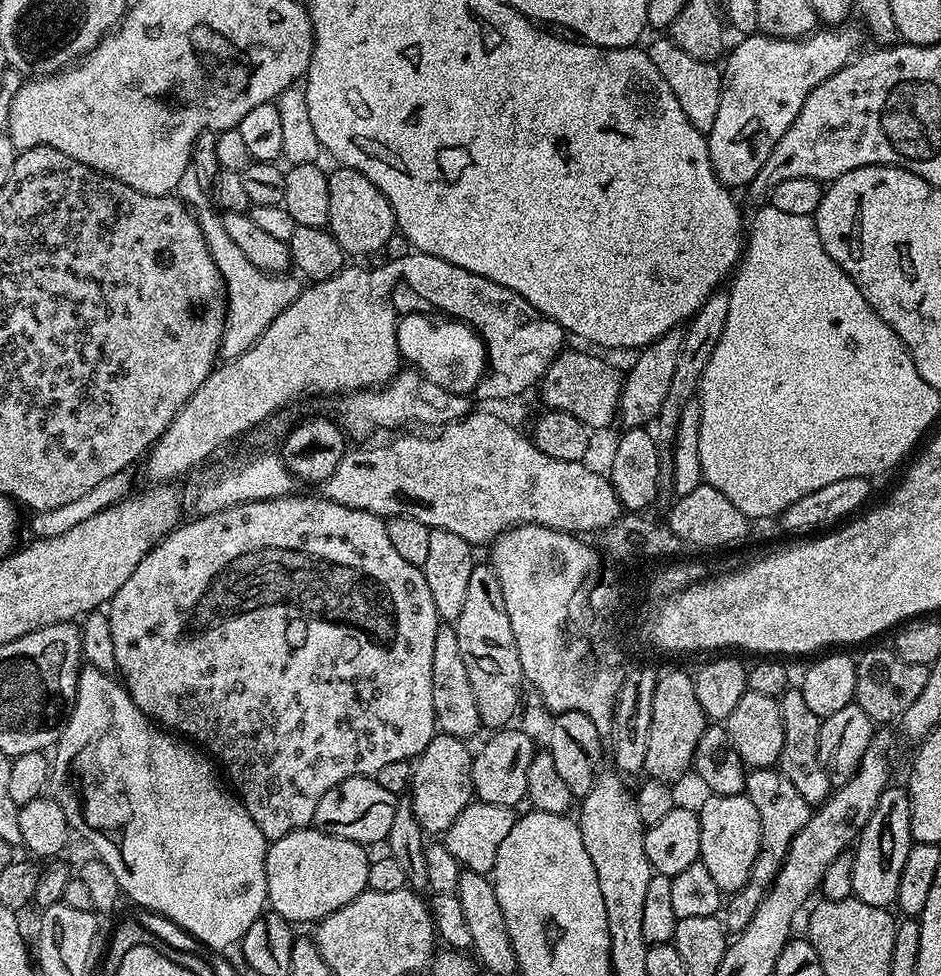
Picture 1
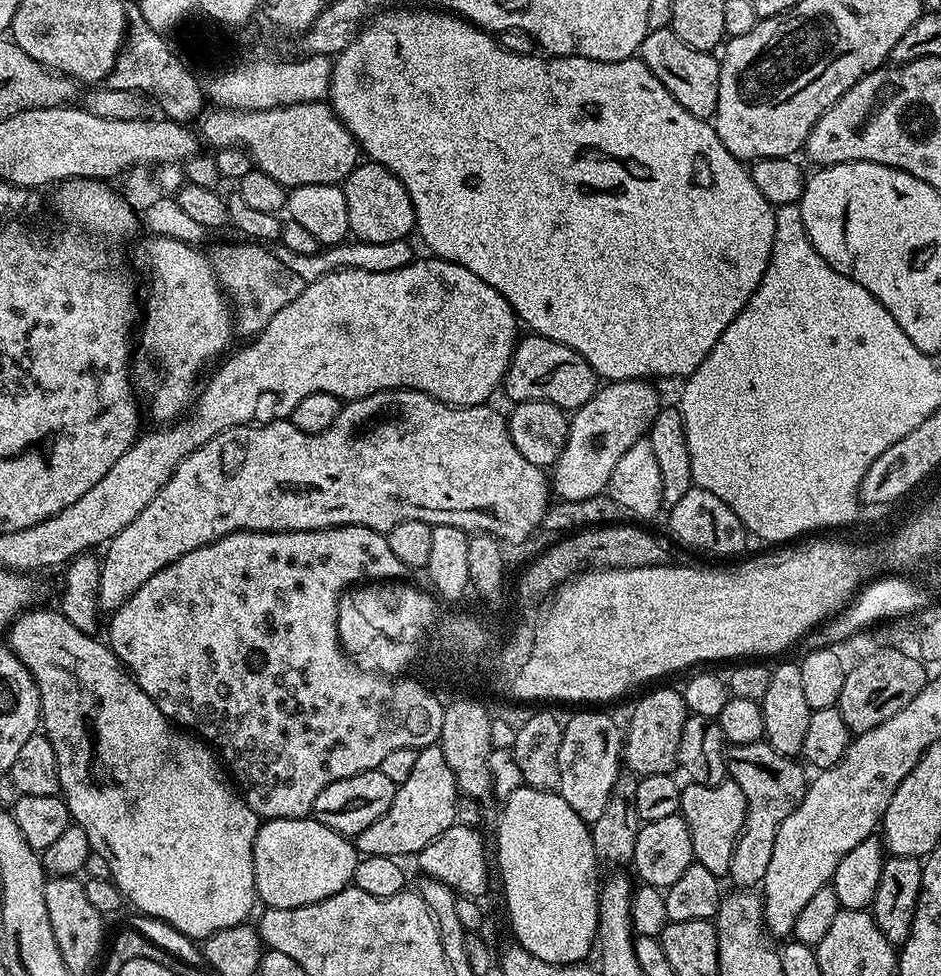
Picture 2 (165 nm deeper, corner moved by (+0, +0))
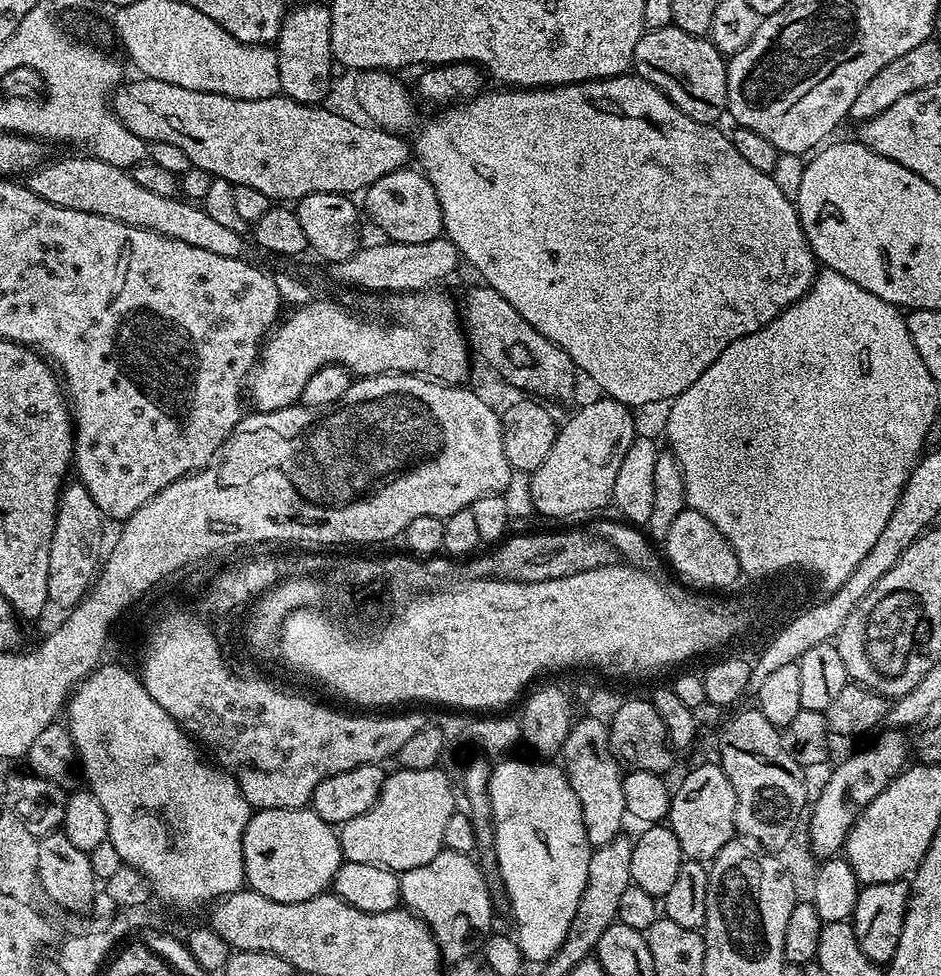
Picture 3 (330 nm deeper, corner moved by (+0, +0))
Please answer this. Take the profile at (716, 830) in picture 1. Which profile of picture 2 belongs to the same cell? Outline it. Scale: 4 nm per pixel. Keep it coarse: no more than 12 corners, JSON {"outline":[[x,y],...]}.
{"outline":[[731,778],[685,783],[693,861],[727,877],[746,794]]}

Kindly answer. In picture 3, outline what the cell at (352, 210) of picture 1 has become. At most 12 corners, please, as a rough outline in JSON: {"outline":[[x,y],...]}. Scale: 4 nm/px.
{"outline":[[405,166],[364,189],[393,244],[430,242],[444,223],[424,173]]}

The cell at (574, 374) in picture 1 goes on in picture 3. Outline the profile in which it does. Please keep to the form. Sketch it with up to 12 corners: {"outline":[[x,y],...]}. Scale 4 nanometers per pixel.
{"outline":[[498,290],[462,300],[471,347],[512,388],[564,400],[576,363]]}

